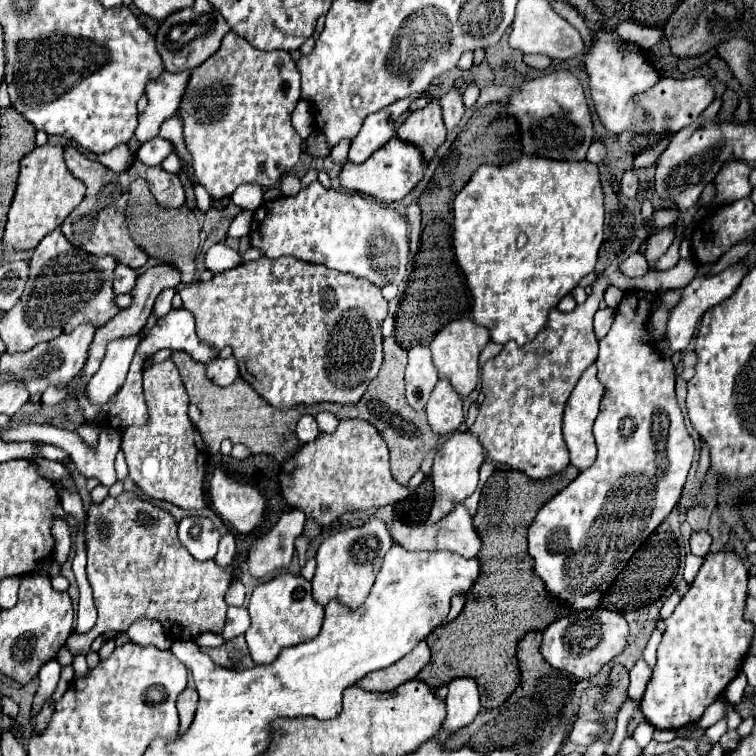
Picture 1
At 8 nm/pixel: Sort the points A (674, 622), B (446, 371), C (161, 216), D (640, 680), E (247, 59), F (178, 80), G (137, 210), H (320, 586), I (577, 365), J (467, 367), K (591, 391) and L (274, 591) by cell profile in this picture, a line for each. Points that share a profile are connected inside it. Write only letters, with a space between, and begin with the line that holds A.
A
B J
C G
D
E
F
H
I
K
L

